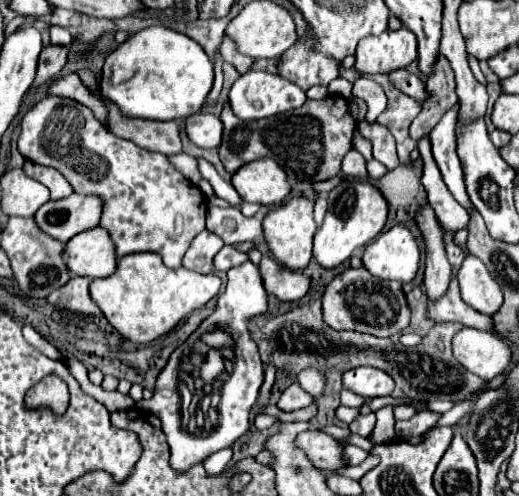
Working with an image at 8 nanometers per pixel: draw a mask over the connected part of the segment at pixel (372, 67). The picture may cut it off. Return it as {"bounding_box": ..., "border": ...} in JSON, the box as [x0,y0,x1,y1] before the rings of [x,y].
{"bounding_box":[355,30,417,74],"border":[[[385,30],[379,36],[367,36],[357,46],[355,70],[361,74],[377,74],[399,70],[417,60],[417,38],[411,30]]]}

